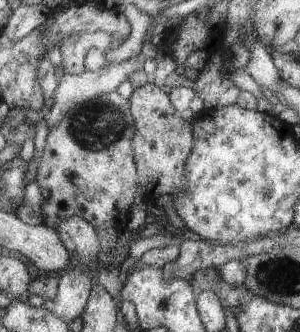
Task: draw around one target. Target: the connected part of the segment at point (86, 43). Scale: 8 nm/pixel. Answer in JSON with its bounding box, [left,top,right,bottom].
[61,32,111,75]

